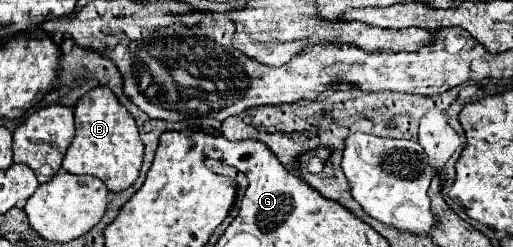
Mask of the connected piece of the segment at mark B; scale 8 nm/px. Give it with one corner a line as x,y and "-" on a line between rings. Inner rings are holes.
95,87
77,101
75,129
75,139
63,157
63,169
77,175
93,175
115,193
133,185
143,163
143,141
133,115
109,87

